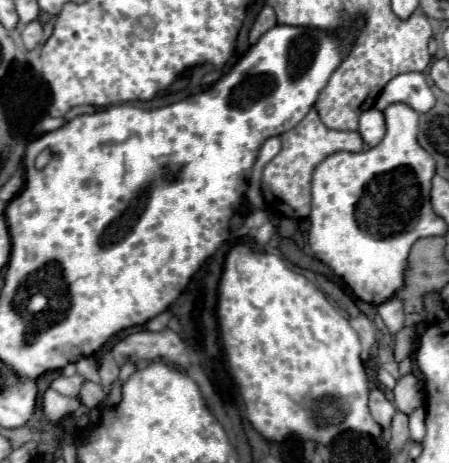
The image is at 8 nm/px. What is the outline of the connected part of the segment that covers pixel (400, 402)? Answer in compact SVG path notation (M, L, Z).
M412 374L400 378L396 388L394 388L394 406L396 406L396 410L410 416L414 412L414 408L422 406L422 402L424 402L424 392L422 392L420 380Z

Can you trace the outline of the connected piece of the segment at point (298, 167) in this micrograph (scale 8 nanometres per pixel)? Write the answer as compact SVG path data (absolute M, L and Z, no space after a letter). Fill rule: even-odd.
M314 108L306 114L306 118L298 126L284 132L280 136L280 140L282 140L282 150L278 152L278 156L274 156L266 164L266 168L262 172L262 192L264 192L266 200L274 200L274 204L286 216L292 216L292 218L300 218L300 216L304 218L310 214L312 170L316 170L316 166L324 158L328 158L328 154L360 152L364 148L362 136L358 132L338 132L338 130L326 128Z

